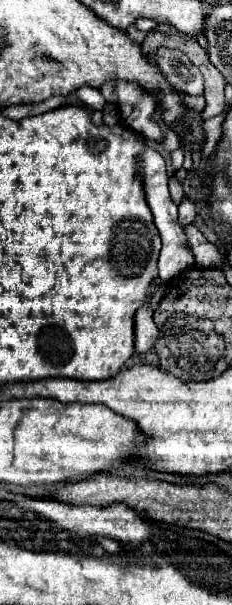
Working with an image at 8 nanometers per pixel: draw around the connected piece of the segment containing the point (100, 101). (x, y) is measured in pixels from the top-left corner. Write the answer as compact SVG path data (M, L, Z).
M94 86L78 88L78 90L74 90L74 96L76 96L80 102L84 102L88 108L92 108L92 110L102 110L104 104L106 104L104 96L102 96L100 90L96 90Z

